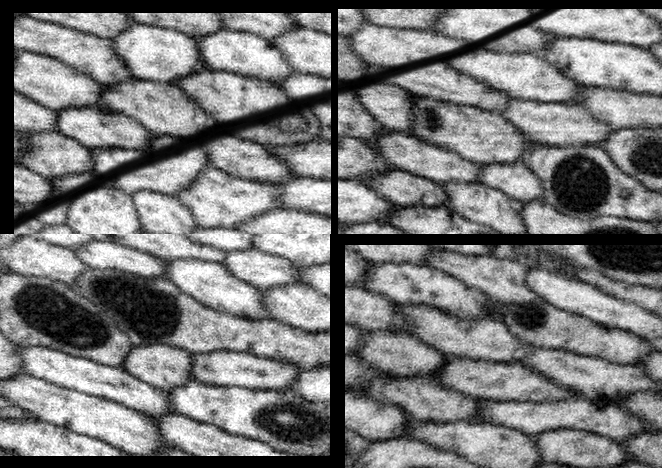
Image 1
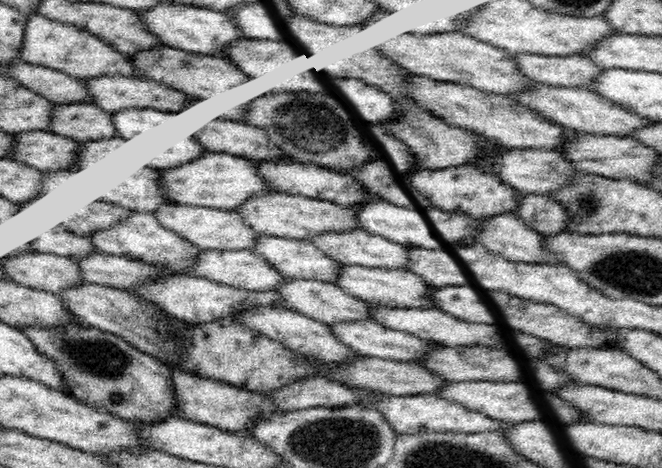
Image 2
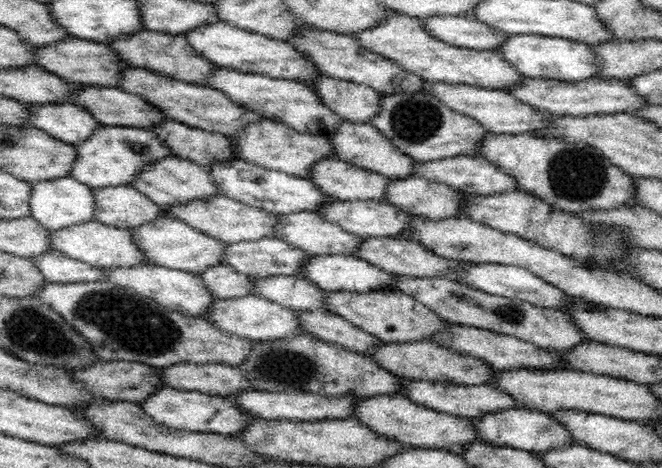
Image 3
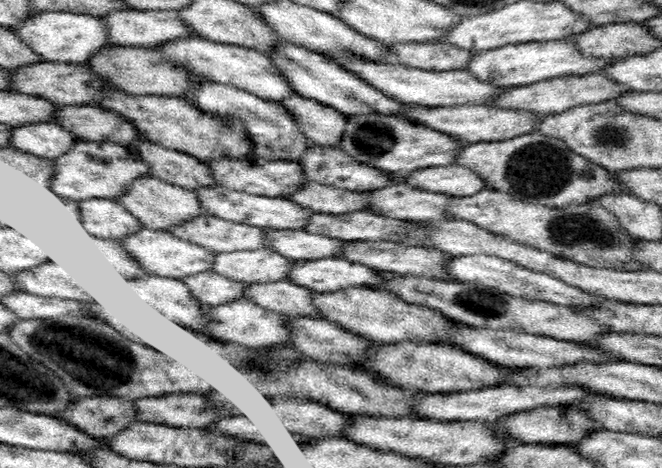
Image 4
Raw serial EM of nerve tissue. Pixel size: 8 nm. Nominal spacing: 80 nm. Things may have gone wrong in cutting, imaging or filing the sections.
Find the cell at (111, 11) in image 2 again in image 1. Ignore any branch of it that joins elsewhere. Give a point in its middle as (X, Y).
(90, 54)

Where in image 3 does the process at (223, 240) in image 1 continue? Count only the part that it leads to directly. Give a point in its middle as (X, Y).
(168, 242)

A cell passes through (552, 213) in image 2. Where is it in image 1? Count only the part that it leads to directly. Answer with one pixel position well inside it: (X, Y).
(515, 180)

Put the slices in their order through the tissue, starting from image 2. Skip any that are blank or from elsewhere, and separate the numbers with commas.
2, 1, 4, 3

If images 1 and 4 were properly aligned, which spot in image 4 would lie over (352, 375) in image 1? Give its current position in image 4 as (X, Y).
(308, 372)

